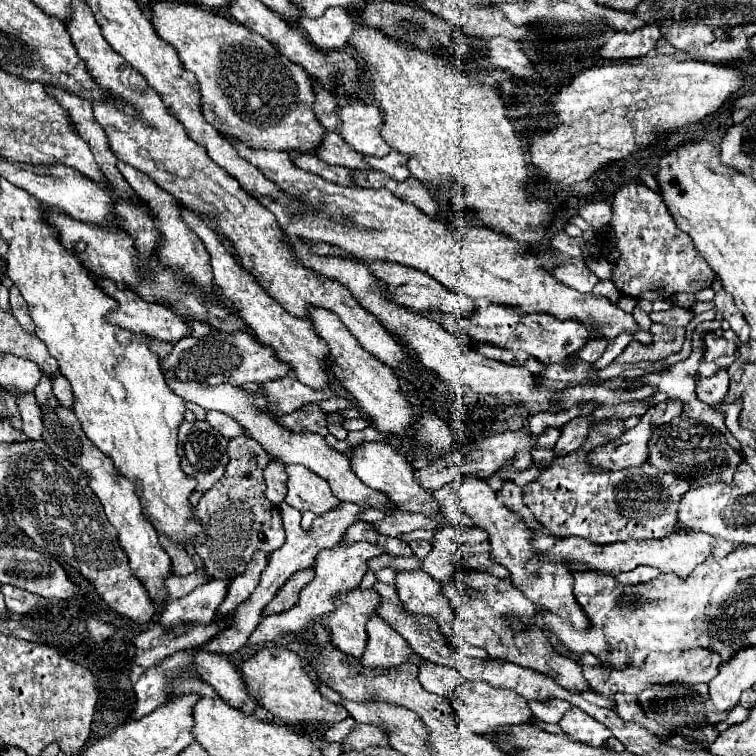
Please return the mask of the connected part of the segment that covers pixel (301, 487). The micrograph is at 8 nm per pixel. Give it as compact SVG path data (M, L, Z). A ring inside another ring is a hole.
M287 466L289 482L285 502L301 512L311 510L317 516L323 516L327 510L335 508L339 500L333 496L329 484L319 478L315 472L303 466Z

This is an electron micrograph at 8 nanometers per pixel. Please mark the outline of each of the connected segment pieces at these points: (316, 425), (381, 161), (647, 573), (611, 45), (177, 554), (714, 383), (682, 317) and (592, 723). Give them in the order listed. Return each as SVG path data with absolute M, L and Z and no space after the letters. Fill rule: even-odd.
M307 404L305 408L285 414L279 418L279 422L289 430L309 430L317 432L321 436L327 436L327 412L323 412L317 404Z
M391 150L387 156L383 158L377 158L377 156L365 156L365 160L369 162L371 168L375 170L381 170L385 172L387 176L395 178L395 180L405 180L409 178L409 168L407 168L407 156L397 152L397 150Z
M647 566L647 568L635 568L631 572L625 572L625 574L619 574L619 580L623 584L643 584L647 580L653 580L657 578L657 570Z
M649 30L649 36L639 38L635 34L625 34L625 32L615 32L615 36L603 44L597 52L599 58L607 58L607 60L619 60L619 58L627 58L627 56L643 56L647 54L653 46L655 46L655 36Z
M159 536L159 542L161 542L161 548L169 554L171 558L171 574L173 576L187 576L191 572L195 572L195 564L193 564L193 558L187 550L183 550L181 546L173 544L167 536Z
M719 370L715 376L711 378L701 378L697 380L697 398L709 406L717 406L719 402L723 402L725 394L729 390L729 374L727 370Z
M671 306L669 310L663 312L651 312L651 322L659 322L665 326L687 326L693 318L693 310L681 308L681 306Z
M569 712L569 716L565 720L569 720L569 730L565 728L565 732L573 734L573 738L579 742L585 742L591 746L605 746L607 738L611 736L611 732L601 722L597 722L595 718L591 718L585 712L581 712L577 716L573 716L573 712ZM571 720L573 720L573 726L571 726Z

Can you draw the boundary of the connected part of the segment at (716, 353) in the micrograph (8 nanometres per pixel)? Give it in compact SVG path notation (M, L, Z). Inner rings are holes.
M707 333L703 341L706 345L705 361L712 362L721 356L732 356L737 345L723 337L716 337L714 333Z

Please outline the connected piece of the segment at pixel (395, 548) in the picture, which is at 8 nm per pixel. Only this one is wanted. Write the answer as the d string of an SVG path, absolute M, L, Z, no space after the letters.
M387 538L383 542L383 550L389 552L391 556L411 556L413 550L409 548L407 542L403 542L401 538Z

